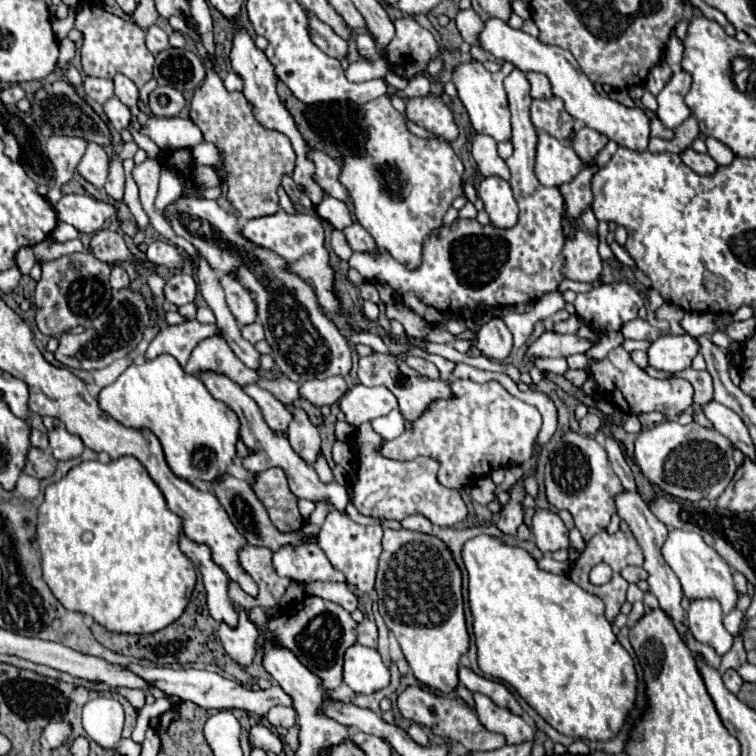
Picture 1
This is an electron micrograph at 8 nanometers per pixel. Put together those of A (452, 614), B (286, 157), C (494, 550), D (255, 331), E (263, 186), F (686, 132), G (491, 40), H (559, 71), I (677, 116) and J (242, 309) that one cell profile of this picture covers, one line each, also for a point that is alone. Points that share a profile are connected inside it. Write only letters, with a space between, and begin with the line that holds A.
A
B E
C
D
F
G H
I
J

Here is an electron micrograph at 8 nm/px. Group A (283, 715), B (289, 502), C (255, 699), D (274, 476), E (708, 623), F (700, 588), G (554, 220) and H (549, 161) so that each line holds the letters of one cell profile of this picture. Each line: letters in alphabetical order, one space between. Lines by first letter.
A
B D
C
E
F
G
H

